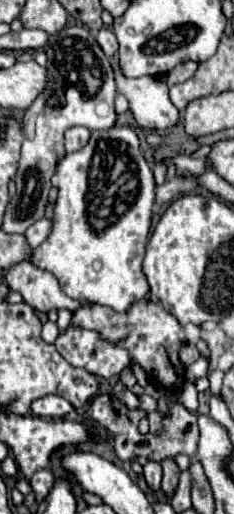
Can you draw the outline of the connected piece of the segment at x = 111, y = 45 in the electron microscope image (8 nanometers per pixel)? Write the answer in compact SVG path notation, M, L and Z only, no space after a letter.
M101 29L101 31L97 33L97 43L101 45L101 49L105 51L107 57L113 57L113 55L117 53L117 49L119 49L117 37L115 37L115 33L113 33L111 29Z

